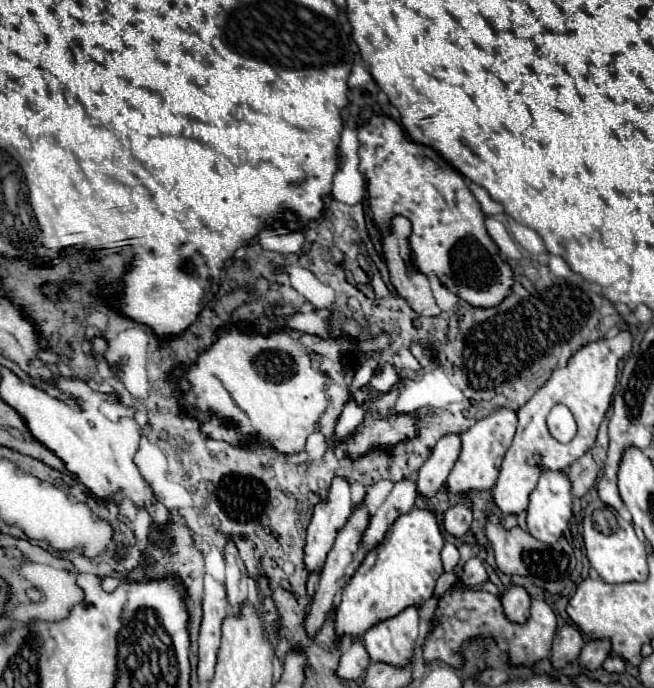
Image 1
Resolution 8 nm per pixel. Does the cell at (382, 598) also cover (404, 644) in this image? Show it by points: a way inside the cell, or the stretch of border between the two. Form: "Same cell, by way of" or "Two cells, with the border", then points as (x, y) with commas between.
Two cells, with the border (362, 638), (363, 633), (370, 626), (375, 625), (375, 623), (386, 618), (395, 617), (395, 615), (404, 611), (407, 607), (418, 608)

